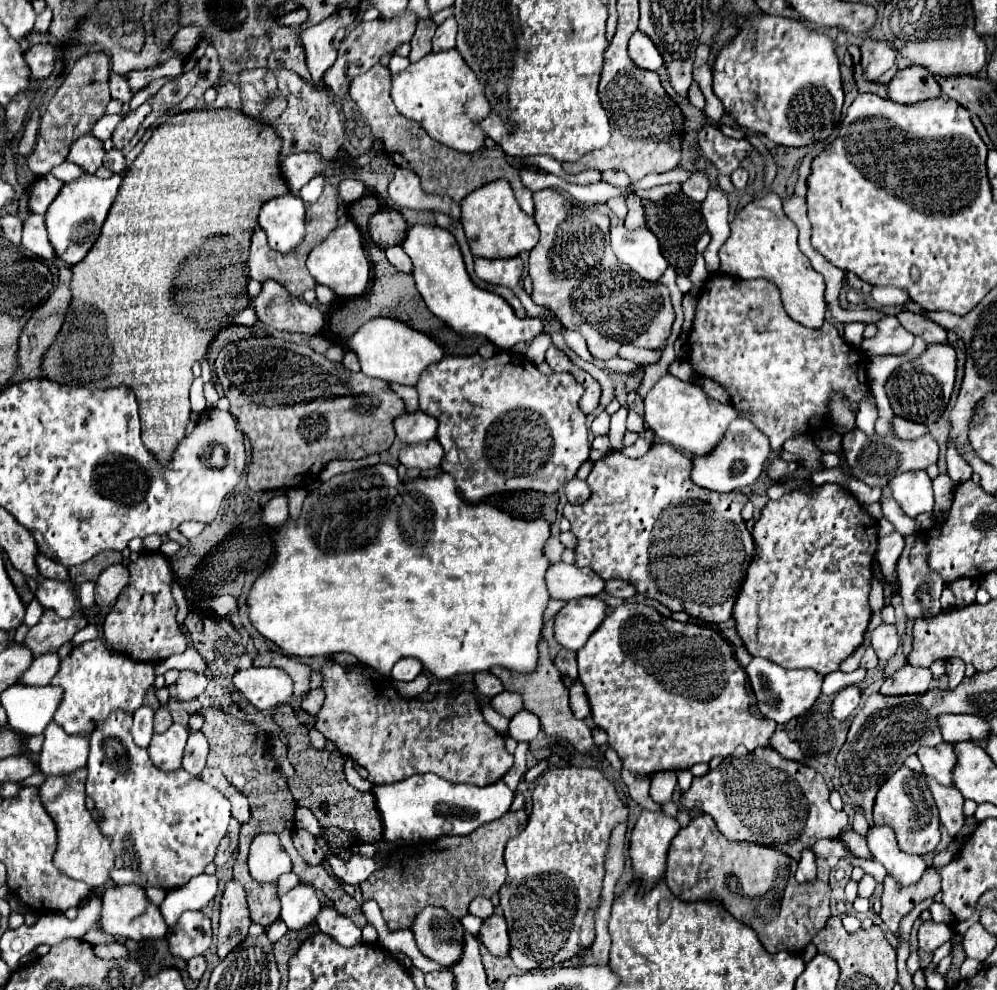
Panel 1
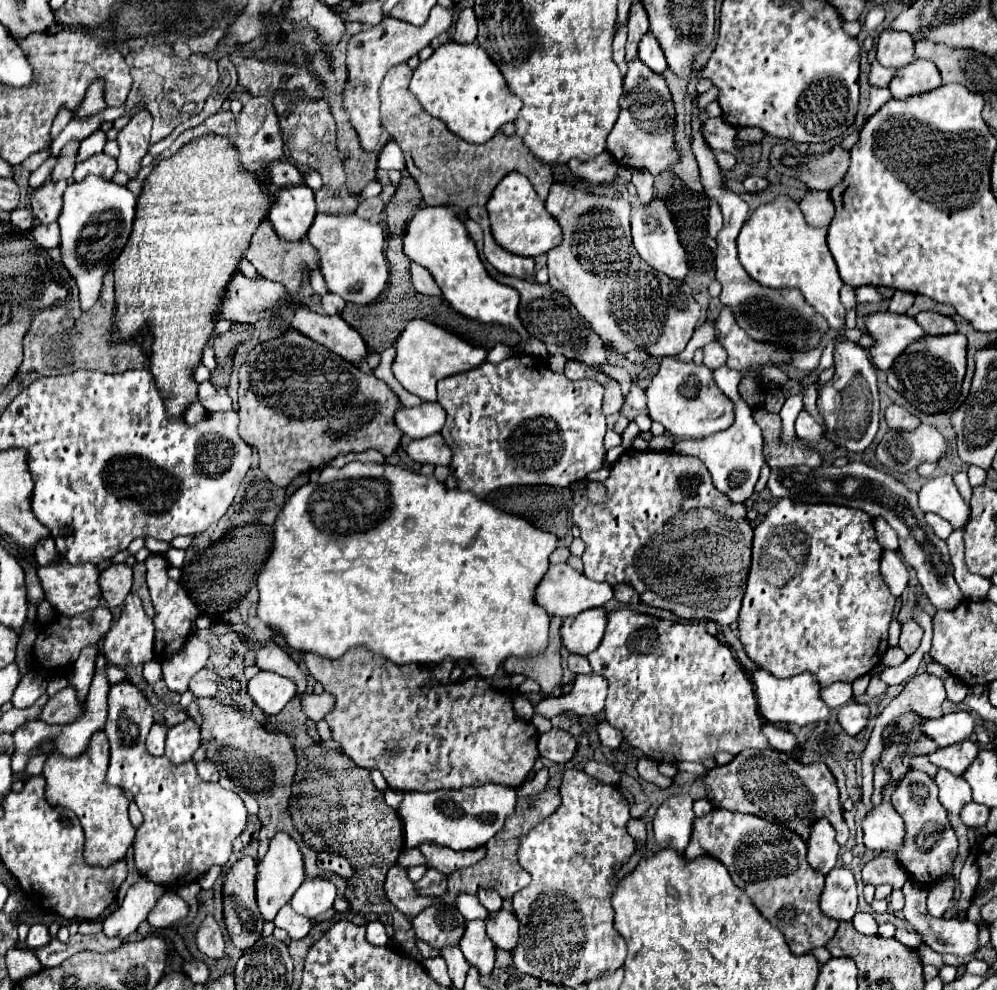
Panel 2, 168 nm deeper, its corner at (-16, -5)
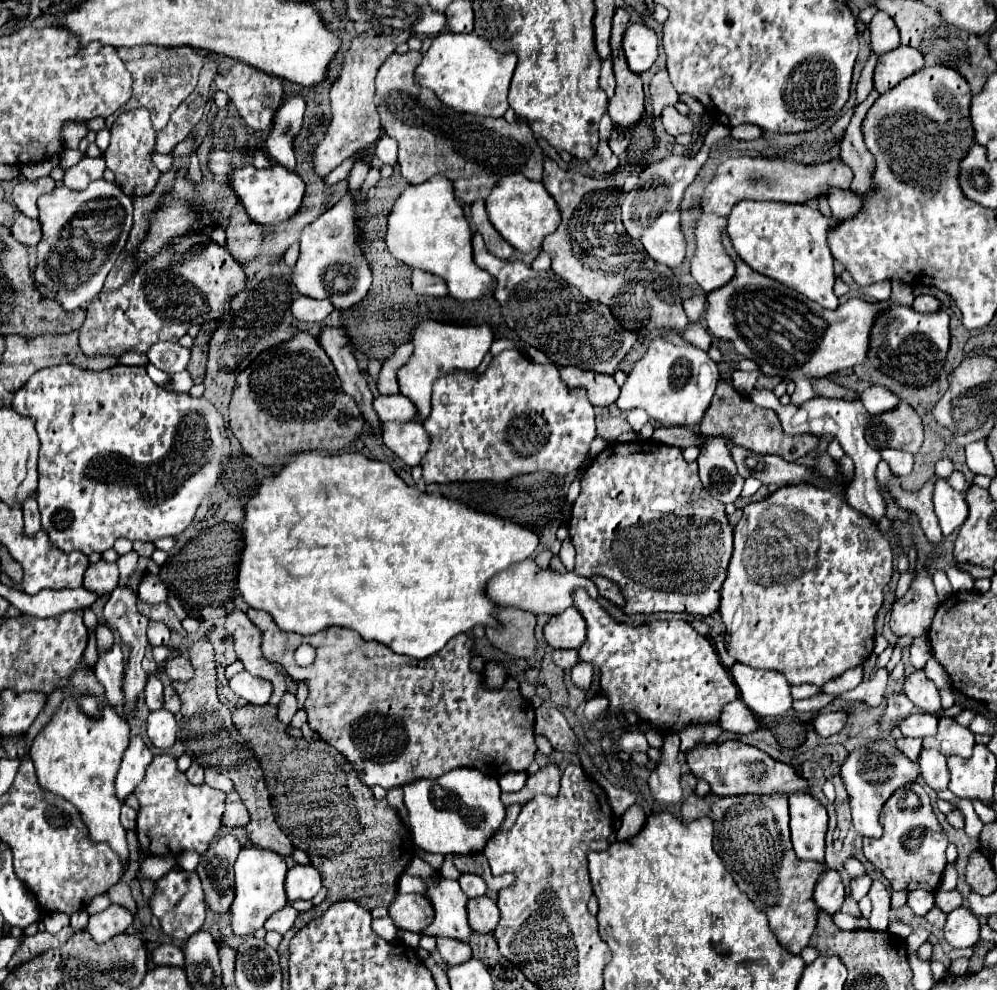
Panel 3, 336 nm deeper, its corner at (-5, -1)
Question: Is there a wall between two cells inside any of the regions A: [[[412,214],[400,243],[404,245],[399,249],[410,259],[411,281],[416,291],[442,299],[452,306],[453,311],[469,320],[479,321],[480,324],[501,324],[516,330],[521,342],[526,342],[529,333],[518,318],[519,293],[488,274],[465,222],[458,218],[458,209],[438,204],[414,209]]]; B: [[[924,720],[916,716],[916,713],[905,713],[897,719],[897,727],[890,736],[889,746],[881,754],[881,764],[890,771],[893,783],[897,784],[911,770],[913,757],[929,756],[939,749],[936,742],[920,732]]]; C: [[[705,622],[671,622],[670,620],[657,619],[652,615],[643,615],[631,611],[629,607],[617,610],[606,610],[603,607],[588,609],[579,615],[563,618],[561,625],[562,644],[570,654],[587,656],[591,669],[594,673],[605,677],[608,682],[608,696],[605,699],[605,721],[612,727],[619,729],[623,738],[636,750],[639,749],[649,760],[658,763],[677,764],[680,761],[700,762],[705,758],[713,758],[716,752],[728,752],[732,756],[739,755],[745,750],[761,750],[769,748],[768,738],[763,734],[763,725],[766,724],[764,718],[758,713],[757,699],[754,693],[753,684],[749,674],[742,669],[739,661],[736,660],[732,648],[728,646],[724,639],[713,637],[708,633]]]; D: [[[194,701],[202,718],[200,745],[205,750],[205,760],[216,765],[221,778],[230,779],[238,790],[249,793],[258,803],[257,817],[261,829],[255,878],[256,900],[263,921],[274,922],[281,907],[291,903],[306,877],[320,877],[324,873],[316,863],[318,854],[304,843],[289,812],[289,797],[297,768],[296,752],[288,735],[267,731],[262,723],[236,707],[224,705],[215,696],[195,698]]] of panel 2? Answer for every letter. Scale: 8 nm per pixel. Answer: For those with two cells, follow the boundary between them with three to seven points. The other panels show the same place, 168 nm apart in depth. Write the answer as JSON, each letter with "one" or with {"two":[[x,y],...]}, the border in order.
{"A":{"two":[[411,262],[416,262],[429,272],[439,286],[442,298]]},"B":"one","C":{"two":[[607,610],[605,629],[599,645],[587,656]]},"D":{"two":[[259,858],[267,850],[269,841],[279,831],[285,832],[301,853],[306,876]]}}

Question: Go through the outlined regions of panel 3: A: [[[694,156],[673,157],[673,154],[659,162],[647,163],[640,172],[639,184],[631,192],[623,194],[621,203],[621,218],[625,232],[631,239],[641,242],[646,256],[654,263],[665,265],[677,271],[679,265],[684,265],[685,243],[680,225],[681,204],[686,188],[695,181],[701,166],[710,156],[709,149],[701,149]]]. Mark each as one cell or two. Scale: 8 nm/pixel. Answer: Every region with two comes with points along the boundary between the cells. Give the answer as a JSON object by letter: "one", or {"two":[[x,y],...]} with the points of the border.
{"A":"one"}

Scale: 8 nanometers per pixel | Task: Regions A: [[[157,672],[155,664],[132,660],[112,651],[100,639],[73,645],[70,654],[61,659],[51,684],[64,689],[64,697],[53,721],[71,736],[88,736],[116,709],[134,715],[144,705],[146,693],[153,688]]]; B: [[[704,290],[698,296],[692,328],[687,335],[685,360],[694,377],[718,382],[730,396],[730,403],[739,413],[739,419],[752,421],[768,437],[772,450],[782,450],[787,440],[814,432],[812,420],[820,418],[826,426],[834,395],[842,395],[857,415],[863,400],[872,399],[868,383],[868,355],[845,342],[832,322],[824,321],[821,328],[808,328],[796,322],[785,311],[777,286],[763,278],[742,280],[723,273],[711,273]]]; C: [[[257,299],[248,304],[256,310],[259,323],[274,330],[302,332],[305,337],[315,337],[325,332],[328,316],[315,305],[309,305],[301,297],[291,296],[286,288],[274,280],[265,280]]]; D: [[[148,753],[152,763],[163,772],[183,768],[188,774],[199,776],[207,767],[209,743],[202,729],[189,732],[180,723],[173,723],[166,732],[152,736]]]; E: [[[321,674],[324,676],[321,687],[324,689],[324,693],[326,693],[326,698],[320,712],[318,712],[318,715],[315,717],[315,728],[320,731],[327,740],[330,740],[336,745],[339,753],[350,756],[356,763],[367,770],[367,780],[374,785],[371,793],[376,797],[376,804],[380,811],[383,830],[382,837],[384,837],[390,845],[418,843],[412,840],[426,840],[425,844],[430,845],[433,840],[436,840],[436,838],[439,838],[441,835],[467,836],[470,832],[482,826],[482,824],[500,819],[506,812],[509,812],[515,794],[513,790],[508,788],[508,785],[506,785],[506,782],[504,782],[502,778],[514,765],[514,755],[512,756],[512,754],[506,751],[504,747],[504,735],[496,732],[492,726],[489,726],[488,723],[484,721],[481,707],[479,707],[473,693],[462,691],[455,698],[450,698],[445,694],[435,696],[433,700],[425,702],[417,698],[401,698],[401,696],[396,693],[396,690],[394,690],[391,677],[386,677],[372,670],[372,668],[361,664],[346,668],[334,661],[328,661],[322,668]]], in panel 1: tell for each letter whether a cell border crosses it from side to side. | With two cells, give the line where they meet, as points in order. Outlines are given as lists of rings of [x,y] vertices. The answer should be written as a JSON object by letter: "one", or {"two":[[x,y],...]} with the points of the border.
{"A":"one","B":"one","C":"one","D":{"two":[[189,732],[183,750],[182,767]]},"E":{"two":[[501,779],[480,786],[453,783],[432,772],[418,772],[392,783],[374,786]]}}

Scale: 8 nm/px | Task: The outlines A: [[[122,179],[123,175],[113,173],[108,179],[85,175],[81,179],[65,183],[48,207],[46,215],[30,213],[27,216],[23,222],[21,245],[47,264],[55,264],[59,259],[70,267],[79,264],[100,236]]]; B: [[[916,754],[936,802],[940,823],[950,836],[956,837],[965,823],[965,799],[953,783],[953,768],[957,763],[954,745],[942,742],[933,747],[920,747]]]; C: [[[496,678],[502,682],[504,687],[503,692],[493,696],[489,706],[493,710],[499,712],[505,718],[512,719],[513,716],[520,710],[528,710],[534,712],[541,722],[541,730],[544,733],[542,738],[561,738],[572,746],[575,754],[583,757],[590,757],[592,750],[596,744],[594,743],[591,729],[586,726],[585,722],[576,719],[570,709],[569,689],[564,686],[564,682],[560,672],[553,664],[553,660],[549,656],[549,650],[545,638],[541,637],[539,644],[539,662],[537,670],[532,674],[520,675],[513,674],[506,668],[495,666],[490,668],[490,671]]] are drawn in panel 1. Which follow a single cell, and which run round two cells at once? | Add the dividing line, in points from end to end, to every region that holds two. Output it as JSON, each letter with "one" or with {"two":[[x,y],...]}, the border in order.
{"A":{"two":[[45,215],[46,233],[58,259]]},"B":{"two":[[928,780],[934,780],[942,785],[953,787]]},"C":{"two":[[504,690],[515,691],[520,696],[523,709]]}}

